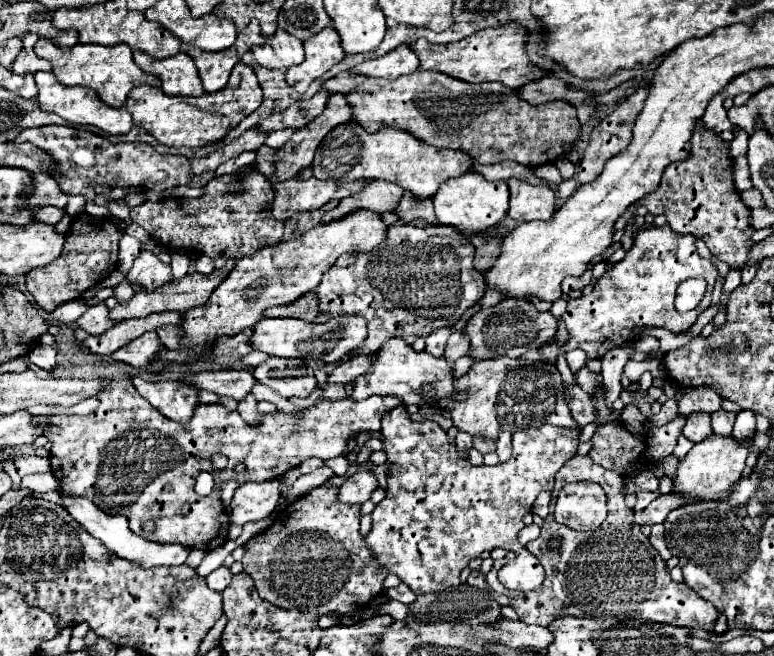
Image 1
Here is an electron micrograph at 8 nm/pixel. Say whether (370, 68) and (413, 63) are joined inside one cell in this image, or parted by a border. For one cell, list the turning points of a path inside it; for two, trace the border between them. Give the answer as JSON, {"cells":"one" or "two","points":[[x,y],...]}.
{"cells":"one","points":[[373,72]]}

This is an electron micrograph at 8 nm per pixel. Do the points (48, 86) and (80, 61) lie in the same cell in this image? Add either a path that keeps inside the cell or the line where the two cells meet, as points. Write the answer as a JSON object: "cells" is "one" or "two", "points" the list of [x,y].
{"cells":"two","points":[[52,71],[55,78],[63,86],[91,88],[107,106],[111,106],[111,108],[125,107]]}

